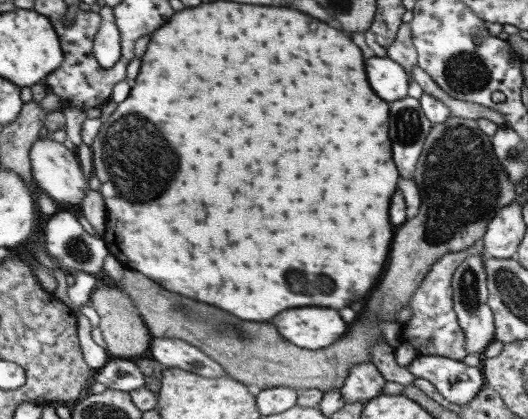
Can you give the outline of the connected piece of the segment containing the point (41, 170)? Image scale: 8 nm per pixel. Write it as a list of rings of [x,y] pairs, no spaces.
[[[47,135],[31,147],[30,159],[32,164],[32,178],[38,189],[45,191],[53,200],[67,204],[81,205],[90,190],[90,182],[81,171],[77,151],[69,150],[63,143],[57,142]]]

